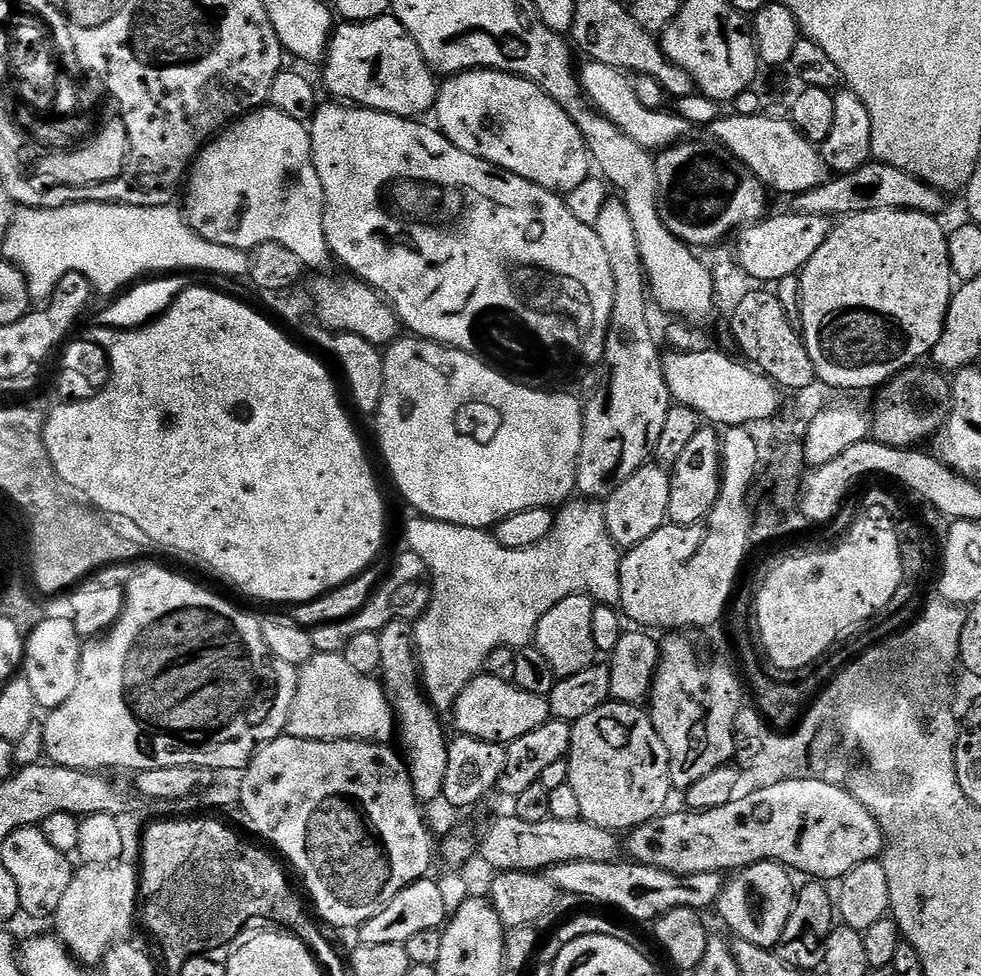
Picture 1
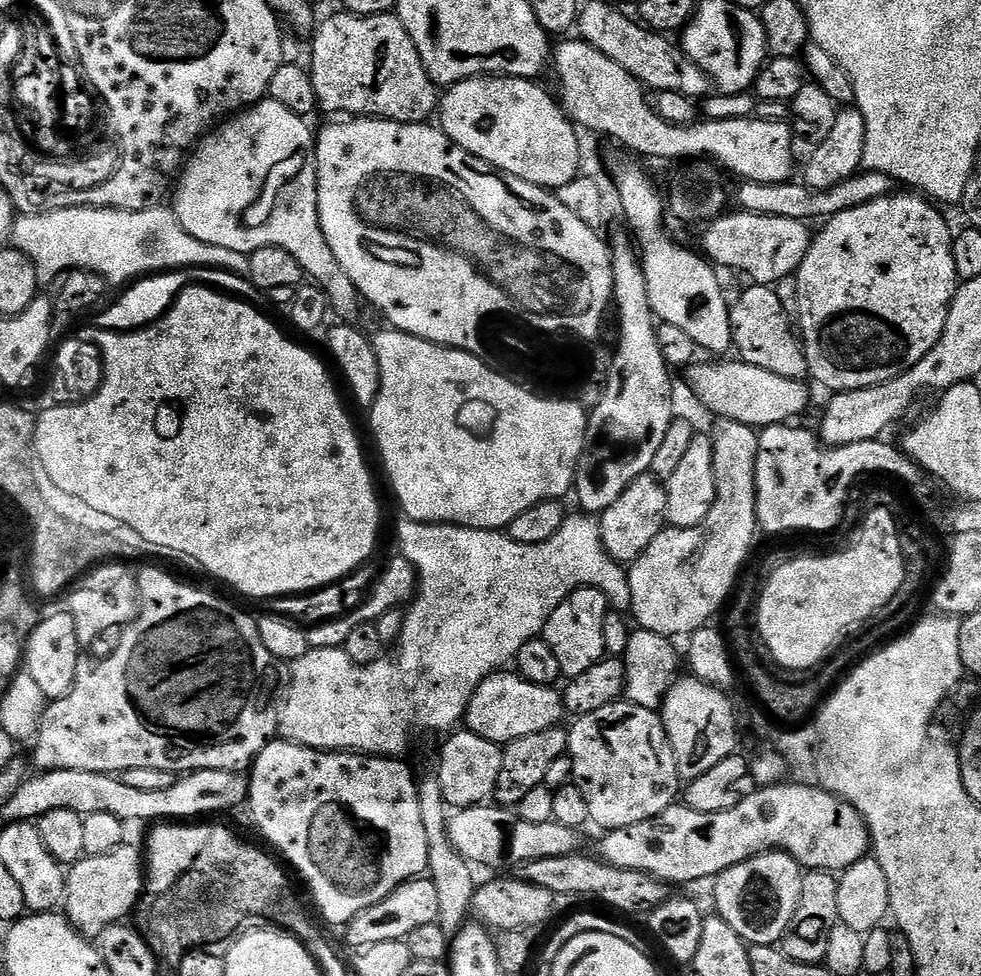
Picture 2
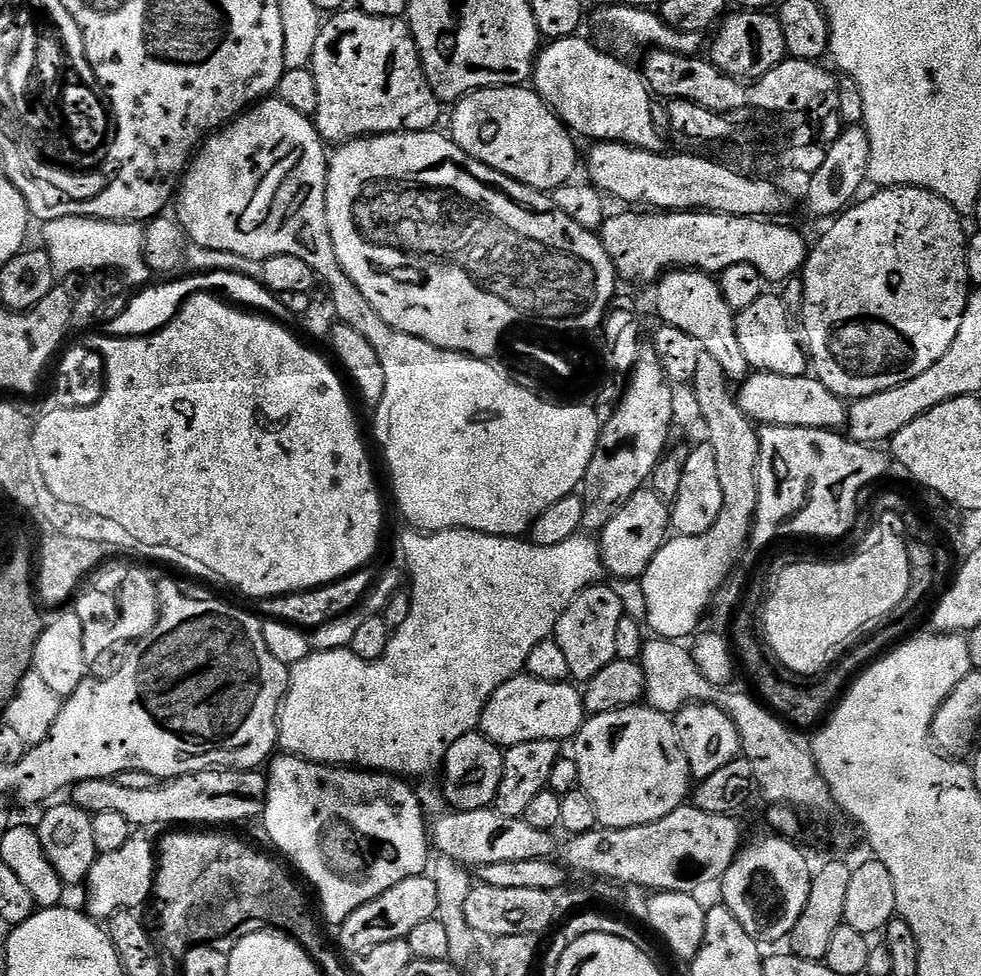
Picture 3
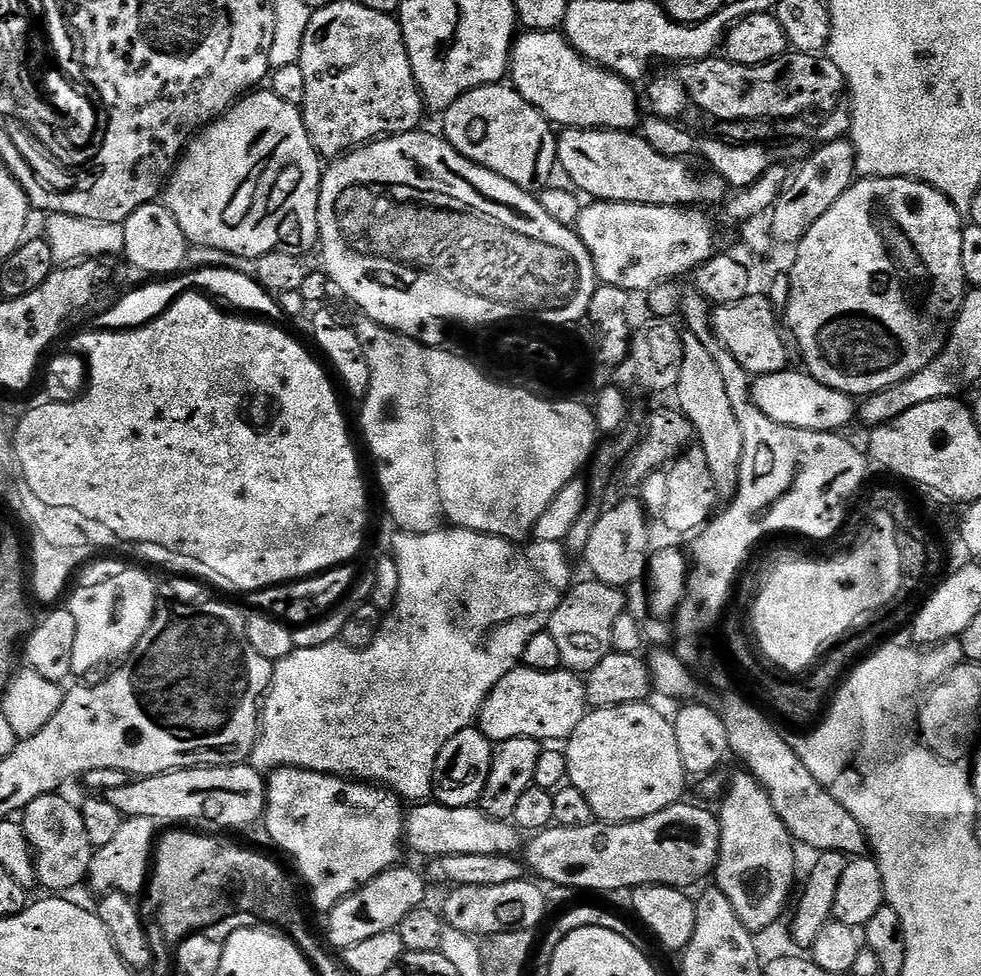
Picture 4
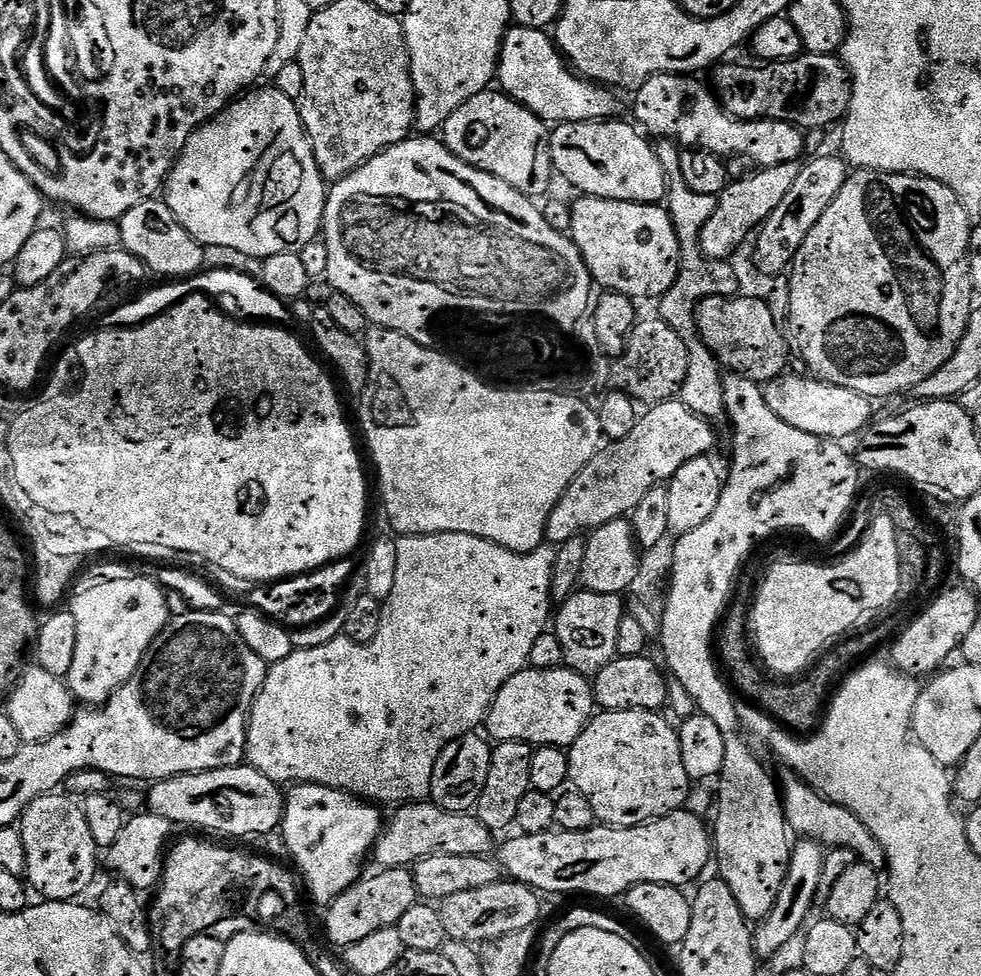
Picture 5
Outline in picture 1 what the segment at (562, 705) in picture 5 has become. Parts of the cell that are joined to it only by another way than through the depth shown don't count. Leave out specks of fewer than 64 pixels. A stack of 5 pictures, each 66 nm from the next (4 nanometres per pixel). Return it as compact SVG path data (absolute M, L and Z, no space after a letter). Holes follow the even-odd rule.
M488 675L474 677L456 699L455 708L451 709L450 716L456 719L455 731L459 735L507 746L522 738L522 734L538 730L538 726L550 719L545 697L526 694L526 690L512 683L511 679Z

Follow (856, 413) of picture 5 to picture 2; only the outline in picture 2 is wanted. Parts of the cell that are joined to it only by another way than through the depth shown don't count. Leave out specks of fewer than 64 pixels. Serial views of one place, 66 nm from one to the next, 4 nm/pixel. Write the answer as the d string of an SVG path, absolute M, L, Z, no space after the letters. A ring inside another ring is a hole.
M724 358L721 364L700 364L701 362L696 362L687 369L686 375L688 375L688 384L692 387L692 392L713 412L713 417L719 418L724 417L726 419L732 419L734 422L740 422L748 424L749 427L755 430L763 430L774 426L775 424L787 424L789 422L795 421L795 416L800 416L808 408L808 384L802 380L791 380L790 378L782 378L782 374L770 374L770 370L762 370L758 366L753 364L745 364L743 360L739 358L733 358L733 360L728 360L732 358Z

